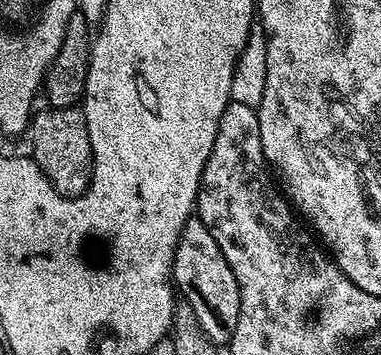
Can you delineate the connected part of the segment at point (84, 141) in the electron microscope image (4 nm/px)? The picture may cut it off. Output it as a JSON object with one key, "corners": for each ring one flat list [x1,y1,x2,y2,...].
{"corners":[[51,106,34,115,29,123,30,157,41,168,51,187,63,198,77,198,91,183,91,137,79,106]]}

